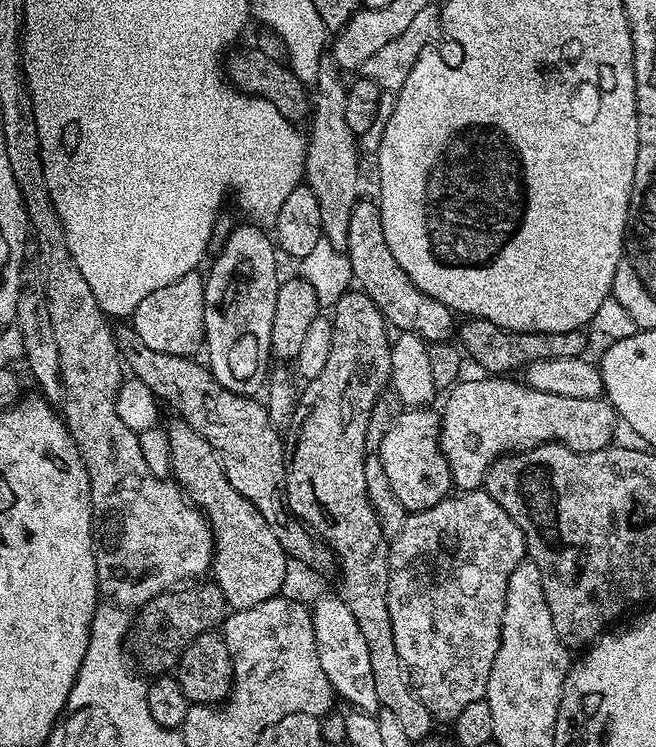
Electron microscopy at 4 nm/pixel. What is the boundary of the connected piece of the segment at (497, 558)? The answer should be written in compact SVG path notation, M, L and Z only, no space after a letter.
M483 490L449 494L442 502L426 510L405 515L402 530L398 530L398 534L391 537L388 545L388 609L390 630L394 630L394 650L398 650L398 658L406 669L406 679L412 693L422 702L422 706L426 706L426 710L430 710L430 714L437 721L455 721L456 716L462 714L466 706L470 706L470 702L485 699L490 670L494 666L494 654L498 654L500 645L500 619L504 609L506 582L514 566L520 564L525 556L522 530L518 530L514 518L510 518L510 514L506 514L506 510L502 510L502 506L498 506L498 502L494 502L494 498L490 498L490 494Z

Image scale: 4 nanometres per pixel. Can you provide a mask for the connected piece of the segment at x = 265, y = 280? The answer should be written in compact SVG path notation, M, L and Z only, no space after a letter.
M240 224L224 240L212 269L206 272L204 282L204 344L206 352L208 348L208 360L206 367L212 372L212 376L226 390L237 392L243 396L255 397L256 391L263 389L266 384L268 372L268 360L272 343L270 342L270 330L274 318L274 302L278 287L278 275L276 276L277 249L274 240L260 228L252 224Z

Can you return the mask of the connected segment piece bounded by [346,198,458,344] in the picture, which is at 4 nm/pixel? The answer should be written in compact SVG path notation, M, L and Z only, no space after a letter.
M357 199L354 210L350 210L346 249L352 267L352 279L358 285L359 291L371 298L374 306L378 306L378 310L384 315L385 321L397 333L413 332L428 344L451 341L458 328L453 320L455 317L452 309L430 298L430 294L422 294L422 290L418 290L418 286L410 282L410 274L406 274L406 270L402 270L402 266L394 262L394 254L390 254L390 246L386 246L377 201L364 199Z

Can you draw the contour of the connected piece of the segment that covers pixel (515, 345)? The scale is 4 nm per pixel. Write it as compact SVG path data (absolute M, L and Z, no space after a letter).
M468 318L463 321L458 328L458 344L461 349L477 364L480 368L485 368L483 371L488 374L512 374L517 370L527 368L530 362L538 362L546 358L574 358L575 356L584 356L588 340L583 335L583 331L577 330L574 332L511 332L502 326L498 326L489 320L477 320Z

